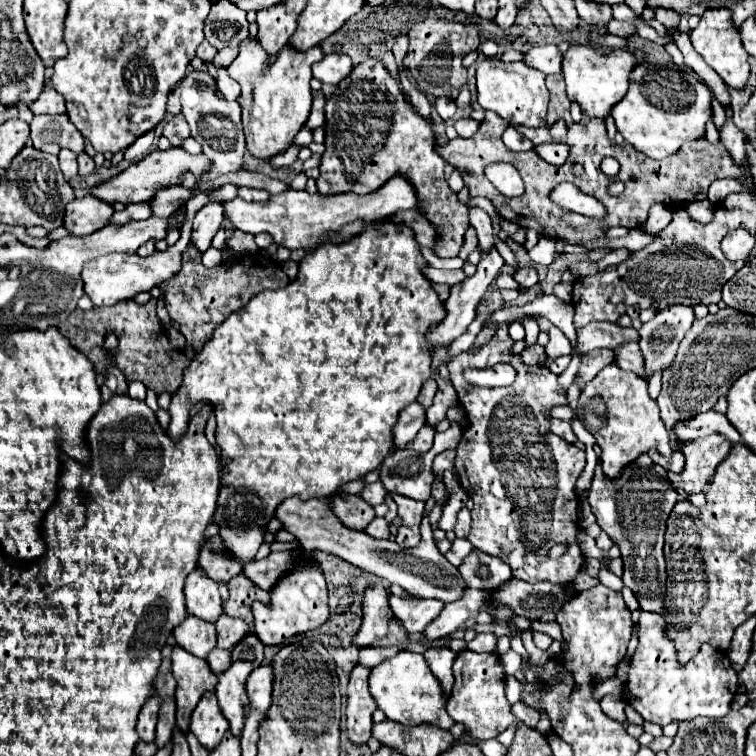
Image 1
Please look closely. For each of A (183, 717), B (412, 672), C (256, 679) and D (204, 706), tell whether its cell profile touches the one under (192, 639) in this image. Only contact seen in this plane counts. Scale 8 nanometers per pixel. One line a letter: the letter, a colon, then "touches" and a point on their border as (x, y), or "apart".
A: touches (190, 652)
B: apart
C: apart
D: apart

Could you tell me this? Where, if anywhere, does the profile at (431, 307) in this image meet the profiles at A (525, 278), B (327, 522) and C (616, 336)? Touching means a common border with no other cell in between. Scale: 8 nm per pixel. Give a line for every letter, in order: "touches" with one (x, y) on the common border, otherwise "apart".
A: apart
B: touches (301, 499)
C: apart

